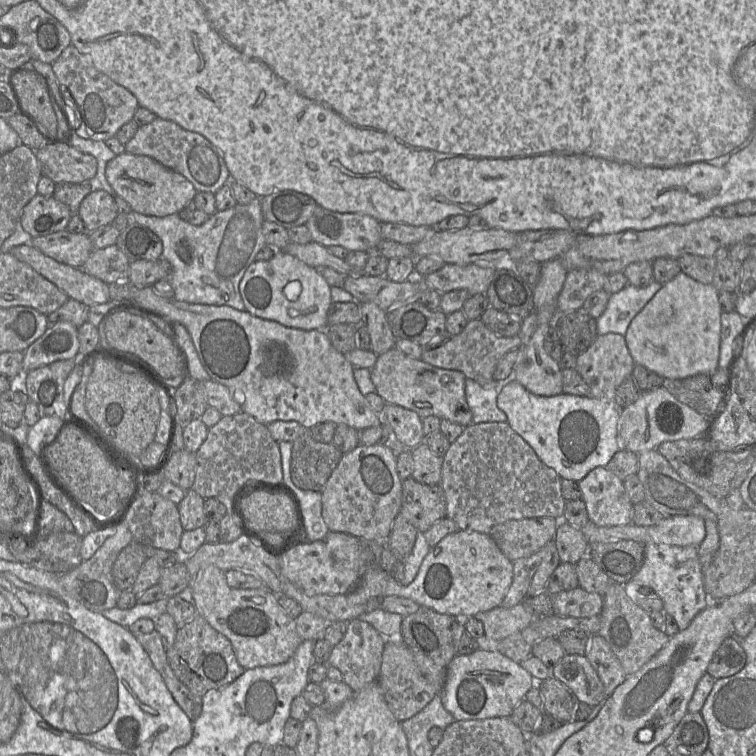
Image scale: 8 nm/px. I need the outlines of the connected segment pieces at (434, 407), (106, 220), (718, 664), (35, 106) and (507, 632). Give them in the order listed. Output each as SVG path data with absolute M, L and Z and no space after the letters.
M397 348L378 355L370 377L376 392L386 403L416 412L422 419L437 416L464 428L472 424L472 412L465 395L465 375L456 370L432 366L421 359L412 358Z
M94 187L82 200L77 211L87 232L93 232L102 226L112 224L118 213L114 197L98 187Z
M736 636L726 638L713 655L707 672L715 679L738 673L746 663L746 653Z
M31 69L10 72L10 81L22 107L40 123L46 135L58 136L58 121L49 96L49 86L39 72Z
M524 603L513 607L502 605L474 616L480 620L488 640L501 640L528 627L538 616Z

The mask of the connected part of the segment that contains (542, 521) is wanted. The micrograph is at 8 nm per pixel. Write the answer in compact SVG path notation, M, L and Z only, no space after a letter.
M564 516L509 520L494 526L489 535L502 553L514 562L533 555L554 541L558 521L567 522Z

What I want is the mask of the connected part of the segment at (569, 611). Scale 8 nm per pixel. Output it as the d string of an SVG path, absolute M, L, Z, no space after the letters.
M577 587L554 595L553 615L562 617L593 617L600 615L603 597Z

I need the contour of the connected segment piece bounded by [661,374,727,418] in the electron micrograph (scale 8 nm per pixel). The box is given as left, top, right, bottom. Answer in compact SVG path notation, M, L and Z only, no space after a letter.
M697 374L683 379L663 379L662 386L678 401L710 418L722 410L727 391L715 388L709 375Z

